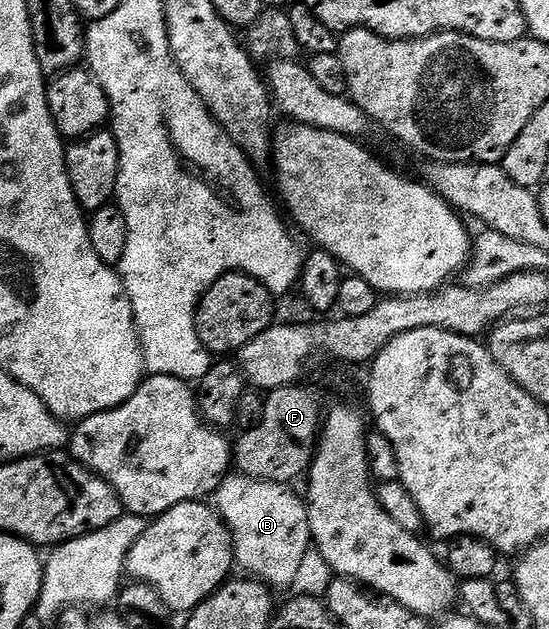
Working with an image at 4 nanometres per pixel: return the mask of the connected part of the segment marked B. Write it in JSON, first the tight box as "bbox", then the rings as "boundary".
{"bbox":[213,473,313,589],"boundary":[[[229,473],[213,496],[215,511],[231,534],[236,564],[271,589],[293,586],[303,571],[307,550],[310,552],[313,547],[307,504],[291,489],[282,483]]]}

